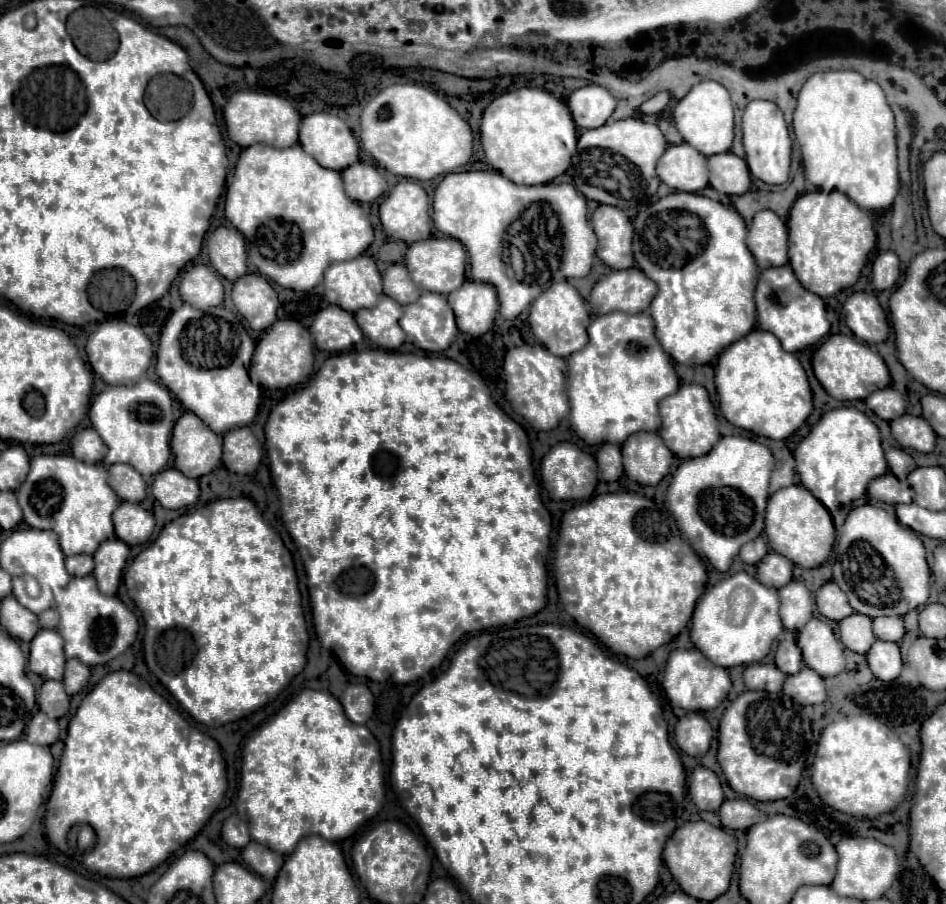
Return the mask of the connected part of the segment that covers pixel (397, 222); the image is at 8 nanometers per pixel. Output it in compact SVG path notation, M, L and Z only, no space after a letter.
M401 180L379 206L383 230L407 244L431 236L427 192L415 180Z

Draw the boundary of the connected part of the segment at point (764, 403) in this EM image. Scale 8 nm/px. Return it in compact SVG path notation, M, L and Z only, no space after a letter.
M759 328L723 350L715 368L715 386L719 410L731 424L773 440L789 438L813 410L801 362L785 352L773 334Z

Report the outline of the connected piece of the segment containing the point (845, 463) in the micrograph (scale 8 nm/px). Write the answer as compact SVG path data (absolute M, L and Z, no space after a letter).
M853 406L825 412L795 448L795 460L801 484L815 498L819 498L829 512L835 512L835 508L861 498L867 490L869 480L887 472L879 428Z

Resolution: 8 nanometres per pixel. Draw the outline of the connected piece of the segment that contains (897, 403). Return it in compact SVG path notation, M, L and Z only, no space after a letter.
M887 386L883 390L875 390L867 400L865 400L867 408L871 408L879 418L891 422L893 418L899 418L901 414L905 414L905 400L903 396L893 388Z

